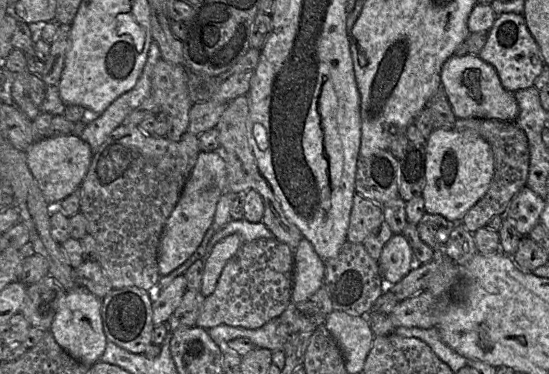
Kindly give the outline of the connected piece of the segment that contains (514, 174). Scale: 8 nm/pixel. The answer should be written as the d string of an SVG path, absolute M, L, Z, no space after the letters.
M482 118L456 119L453 129L480 135L490 144L494 155L494 175L486 194L465 213L460 221L468 231L474 233L485 227L494 216L503 215L514 196L526 186L530 161L528 139L515 122Z

